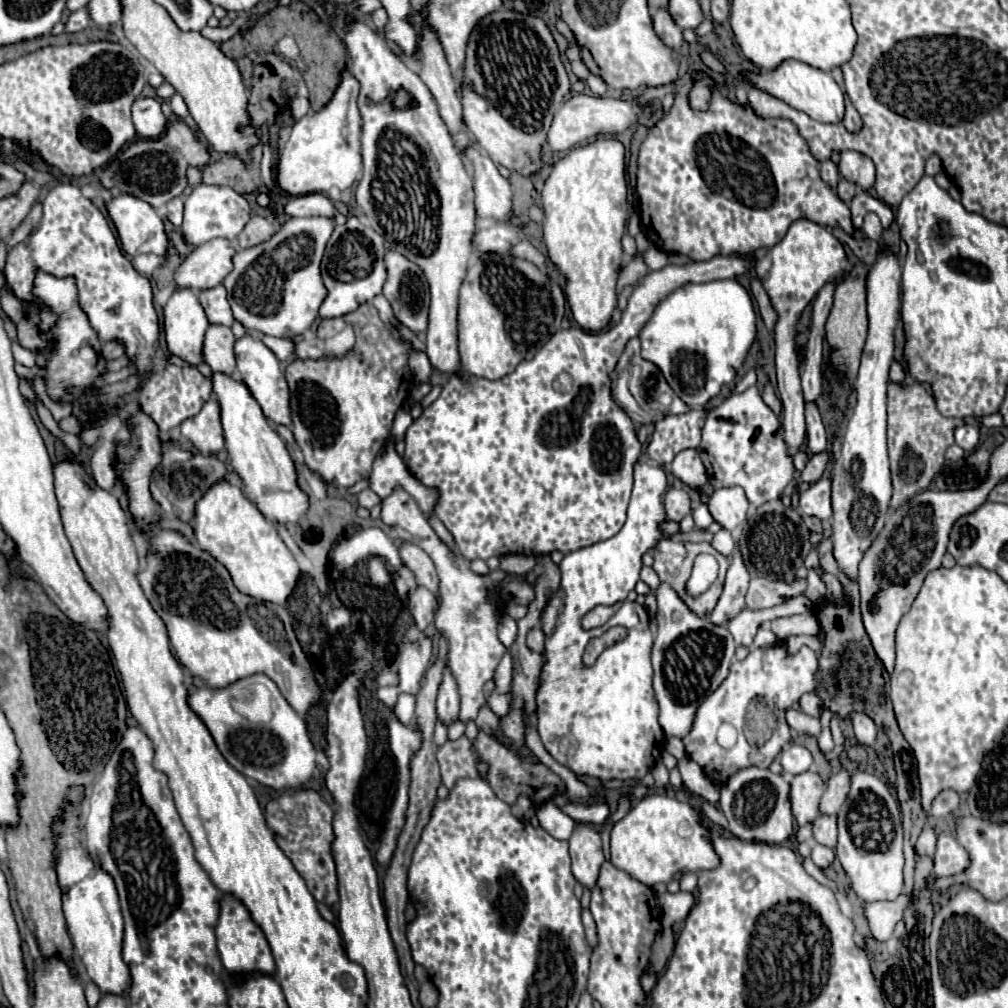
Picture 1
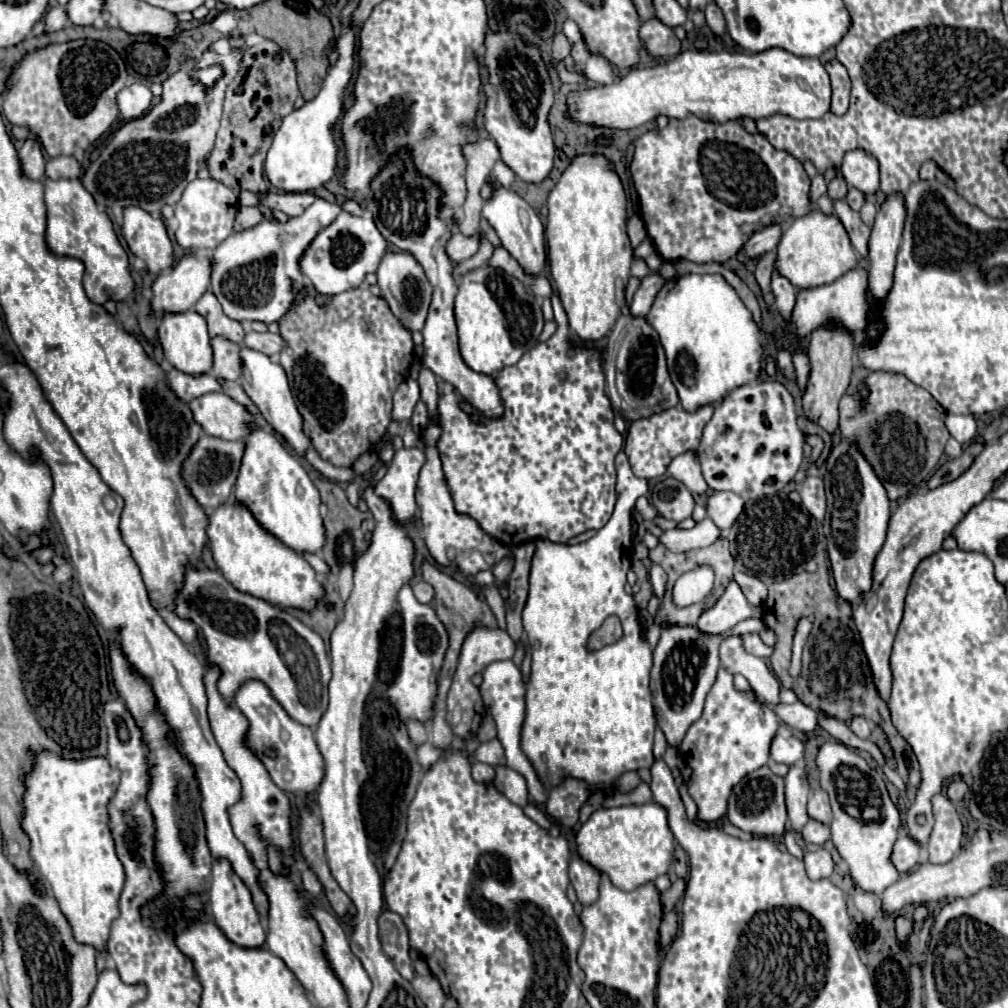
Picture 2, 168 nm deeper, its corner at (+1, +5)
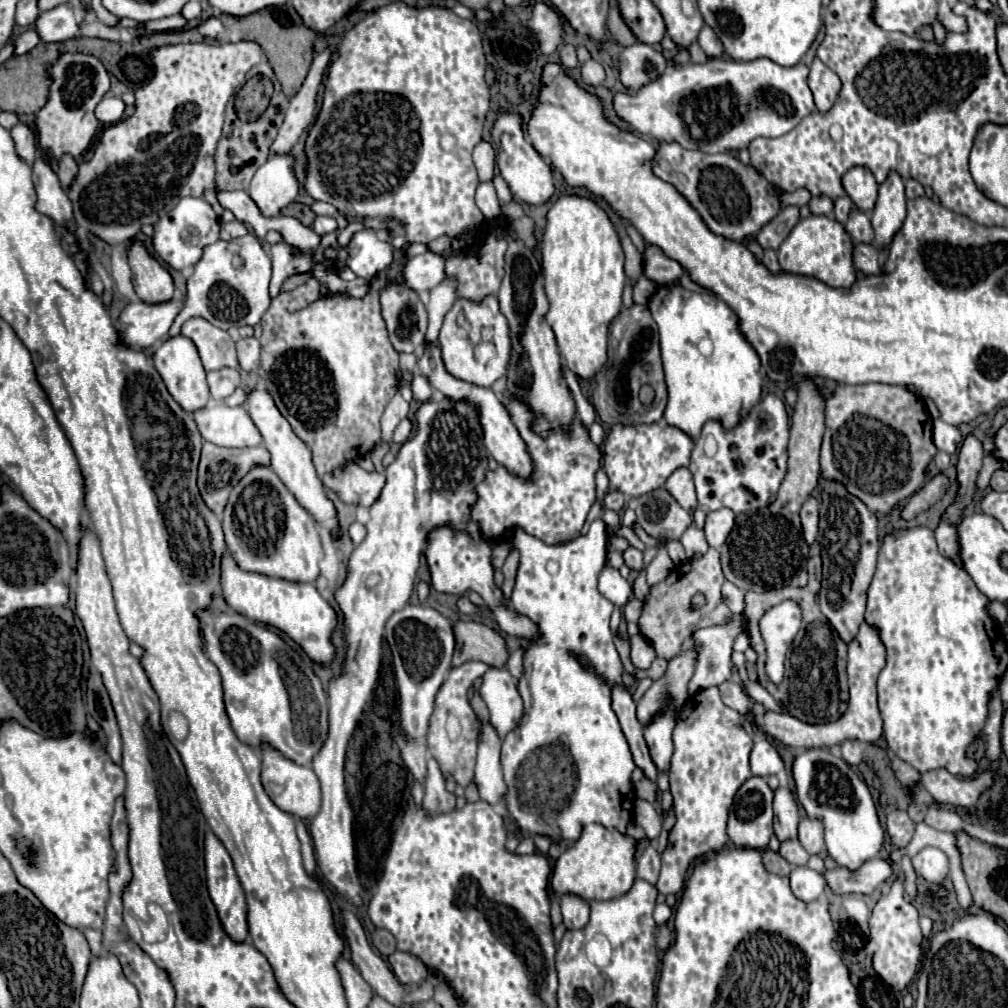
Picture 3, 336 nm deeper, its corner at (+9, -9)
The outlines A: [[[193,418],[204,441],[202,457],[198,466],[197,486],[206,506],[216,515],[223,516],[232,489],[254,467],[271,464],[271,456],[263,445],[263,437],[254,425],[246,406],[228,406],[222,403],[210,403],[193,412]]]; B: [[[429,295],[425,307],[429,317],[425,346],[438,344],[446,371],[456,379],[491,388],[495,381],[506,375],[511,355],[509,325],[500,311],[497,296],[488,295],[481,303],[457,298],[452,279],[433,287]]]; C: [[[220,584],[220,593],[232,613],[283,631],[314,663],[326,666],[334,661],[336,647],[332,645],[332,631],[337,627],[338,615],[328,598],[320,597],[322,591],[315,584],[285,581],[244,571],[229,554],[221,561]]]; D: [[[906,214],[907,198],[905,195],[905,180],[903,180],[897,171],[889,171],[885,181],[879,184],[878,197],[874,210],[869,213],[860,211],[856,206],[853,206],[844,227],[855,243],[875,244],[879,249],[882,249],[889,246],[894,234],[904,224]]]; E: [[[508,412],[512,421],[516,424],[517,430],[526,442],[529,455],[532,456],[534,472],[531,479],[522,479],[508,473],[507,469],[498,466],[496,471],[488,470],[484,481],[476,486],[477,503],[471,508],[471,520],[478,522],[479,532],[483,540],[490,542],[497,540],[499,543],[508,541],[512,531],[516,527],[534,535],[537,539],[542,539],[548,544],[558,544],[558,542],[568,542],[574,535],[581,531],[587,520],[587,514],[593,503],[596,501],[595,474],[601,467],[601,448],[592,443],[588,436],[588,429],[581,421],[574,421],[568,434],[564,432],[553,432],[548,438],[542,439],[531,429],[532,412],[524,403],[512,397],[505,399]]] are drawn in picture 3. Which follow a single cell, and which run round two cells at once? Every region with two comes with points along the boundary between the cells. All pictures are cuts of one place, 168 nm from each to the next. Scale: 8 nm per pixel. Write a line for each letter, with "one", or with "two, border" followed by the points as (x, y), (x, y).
A: two, border (210, 443), (213, 442), (219, 446), (227, 447), (262, 444)
B: two, border (457, 298), (443, 316), (436, 339), (437, 343)
C: one
D: two, border (870, 213), (870, 224), (873, 229), (875, 243)
E: one

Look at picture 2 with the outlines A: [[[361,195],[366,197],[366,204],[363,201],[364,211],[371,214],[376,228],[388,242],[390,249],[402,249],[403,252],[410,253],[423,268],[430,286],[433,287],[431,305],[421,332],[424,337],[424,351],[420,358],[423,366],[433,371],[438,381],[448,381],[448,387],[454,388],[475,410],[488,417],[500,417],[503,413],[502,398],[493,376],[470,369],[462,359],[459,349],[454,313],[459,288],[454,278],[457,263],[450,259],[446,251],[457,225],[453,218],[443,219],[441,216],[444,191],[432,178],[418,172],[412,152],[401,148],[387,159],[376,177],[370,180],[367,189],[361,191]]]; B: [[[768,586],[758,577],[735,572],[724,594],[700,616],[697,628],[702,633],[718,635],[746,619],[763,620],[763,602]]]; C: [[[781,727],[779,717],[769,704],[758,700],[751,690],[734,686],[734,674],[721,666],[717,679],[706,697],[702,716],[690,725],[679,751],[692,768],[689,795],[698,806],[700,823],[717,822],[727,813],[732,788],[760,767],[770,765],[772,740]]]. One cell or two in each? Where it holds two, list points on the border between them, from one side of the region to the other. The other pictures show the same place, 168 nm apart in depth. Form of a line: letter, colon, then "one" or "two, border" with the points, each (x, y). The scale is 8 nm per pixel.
A: one
B: two, border (733, 580), (741, 588), (743, 595), (751, 604), (762, 606)
C: one

